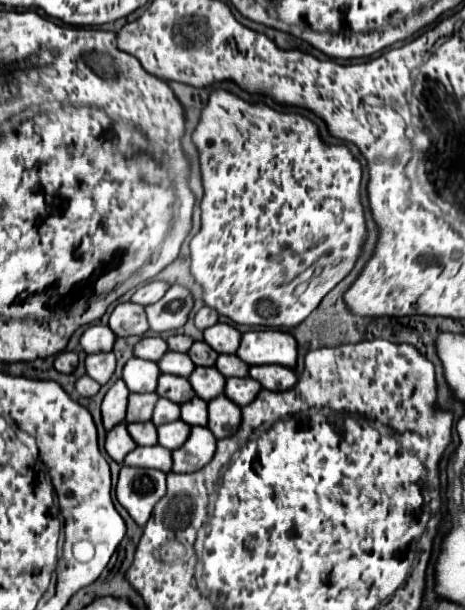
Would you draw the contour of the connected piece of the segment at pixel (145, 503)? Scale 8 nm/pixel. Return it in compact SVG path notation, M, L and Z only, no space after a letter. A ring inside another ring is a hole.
M121 467L117 499L137 525L145 525L153 507L165 495L165 473L141 467Z

